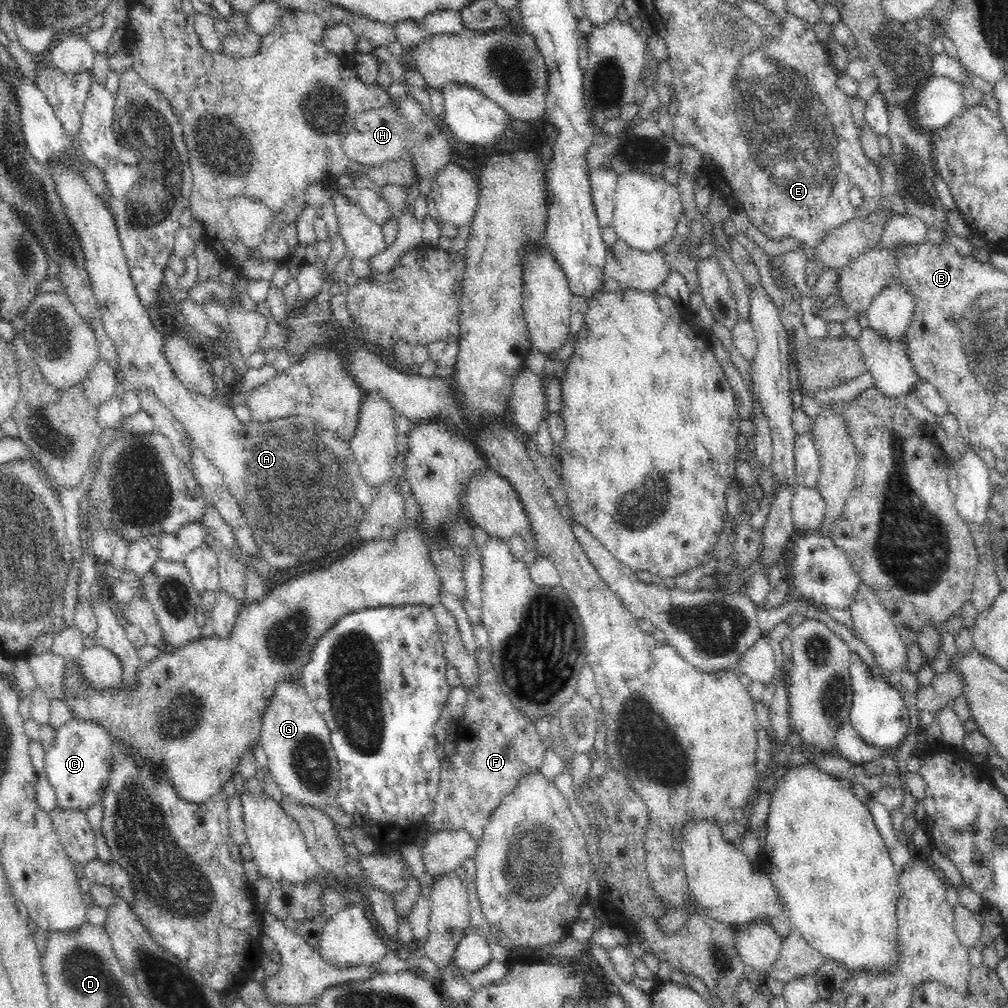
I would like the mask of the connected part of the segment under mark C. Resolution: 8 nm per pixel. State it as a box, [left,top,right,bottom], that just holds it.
[43,718,113,811]

